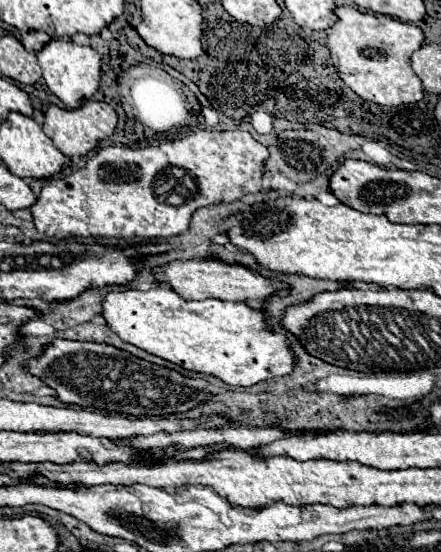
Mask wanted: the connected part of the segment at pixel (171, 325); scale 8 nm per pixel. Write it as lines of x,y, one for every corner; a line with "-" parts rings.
158,286
152,290
124,290
108,292
102,298
102,316
106,326
118,334
124,342
134,344
154,356
160,356
168,362
174,362
186,370
200,374
210,374
224,380
230,386
254,386
272,378
288,376
294,368
294,354
288,342
288,332
268,324
260,308
252,308
246,302
224,302
224,300
200,300
188,302
182,300
172,288

